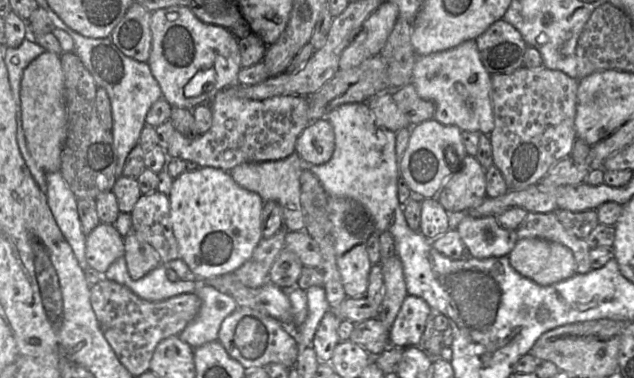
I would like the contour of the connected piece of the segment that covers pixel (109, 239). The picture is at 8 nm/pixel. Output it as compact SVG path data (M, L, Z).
M100 222L86 236L87 263L96 271L104 274L121 256L124 256L124 237L114 224Z

